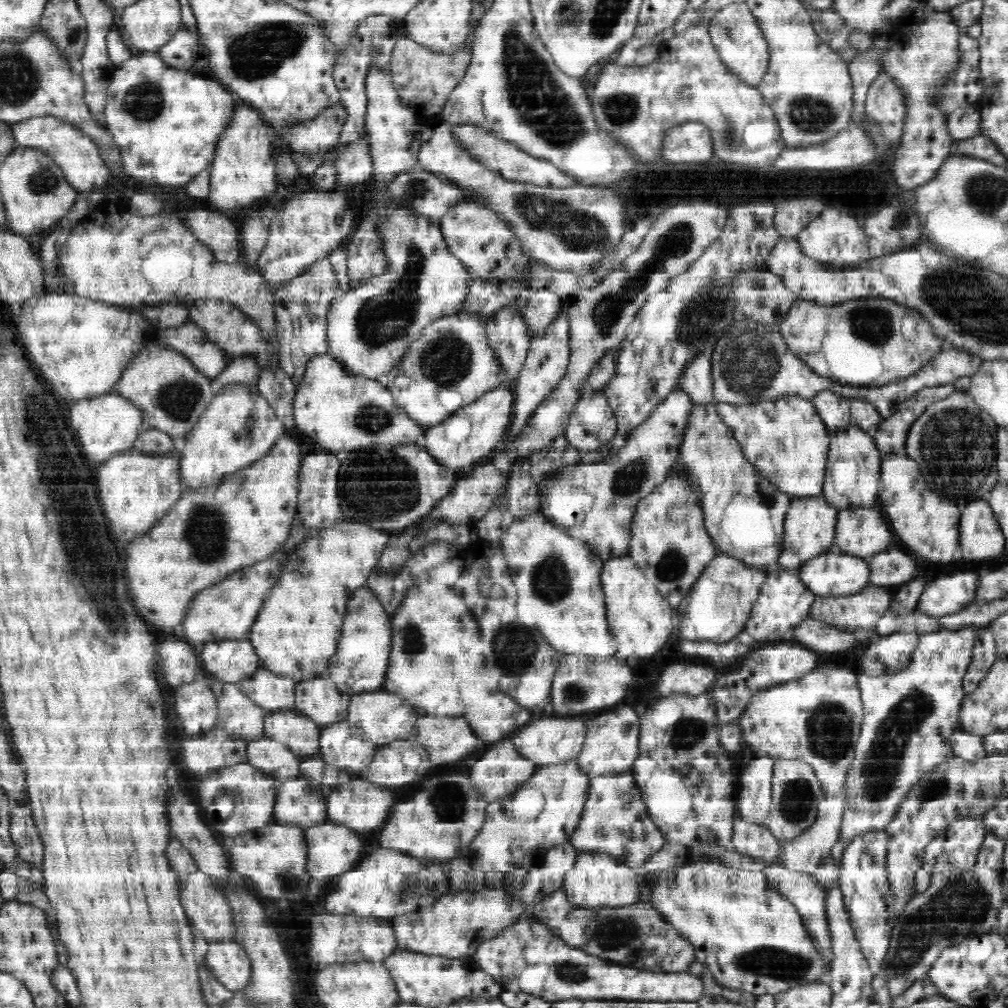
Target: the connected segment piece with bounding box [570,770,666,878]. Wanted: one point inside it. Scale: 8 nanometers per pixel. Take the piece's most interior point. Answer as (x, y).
(614, 821)

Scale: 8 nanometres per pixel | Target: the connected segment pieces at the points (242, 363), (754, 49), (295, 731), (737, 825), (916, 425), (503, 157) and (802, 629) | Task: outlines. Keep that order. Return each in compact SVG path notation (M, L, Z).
M250 355L235 356L223 370L222 375L218 374L216 379L212 379L215 392L222 389L223 386L237 386L244 384L246 387L256 387L261 374L261 367L256 361L256 356Z
M747 2L732 3L720 8L712 17L708 32L723 66L726 66L730 74L746 84L757 87L766 74L770 51L762 29L758 26L758 21L751 13Z
M268 712L264 720L265 736L284 743L299 757L318 756L319 736L322 725L300 712Z
M736 814L731 844L734 851L749 856L754 861L771 865L777 862L780 854L779 840L768 827L745 822Z
M955 390L944 400L931 404L926 412L912 423L906 438L905 452L918 462L924 480L936 495L959 506L974 500L986 500L994 485L1000 482L996 455L998 427L994 419L976 404L968 392Z
M454 125L453 136L456 136L457 140L460 140L461 144L468 148L470 156L476 157L482 164L492 168L494 172L498 172L506 180L530 182L536 186L562 186L562 188L578 182L572 176L564 174L562 170L554 168L552 162L534 158L531 154L524 152L516 143L508 143L504 139L499 139L496 135L490 134L476 125Z
M810 616L795 625L793 630L800 645L817 653L845 651L858 639L855 633L838 630Z

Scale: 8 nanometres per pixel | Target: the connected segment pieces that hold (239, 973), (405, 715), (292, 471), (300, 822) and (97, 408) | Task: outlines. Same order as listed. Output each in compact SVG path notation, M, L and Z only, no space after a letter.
M236 940L208 943L203 962L229 990L242 991L249 983L251 962L245 949Z
M364 692L352 694L349 702L347 721L355 731L362 732L365 737L376 745L386 745L392 740L404 740L412 734L412 716L414 724L418 720L418 712L408 706L405 700L390 692Z
M284 435L260 460L237 470L232 476L227 477L225 482L213 487L189 488L183 491L168 514L157 520L158 524L162 524L164 520L168 522L182 520L186 524L182 540L162 536L154 540L150 532L146 532L146 536L142 538L130 540L130 544L124 546L126 548L124 562L126 562L130 596L134 600L138 616L144 618L149 626L150 624L160 628L180 626L182 618L186 616L186 604L190 604L190 600L194 600L194 596L200 590L219 584L219 581L226 580L231 573L244 566L266 560L276 551L281 552L297 513L298 474L302 460L298 442Z
M292 778L278 784L274 816L288 825L296 825L302 830L314 824L326 822L327 802L324 794L314 788L306 778Z
M115 391L100 398L96 396L96 398L80 400L70 410L70 422L72 422L72 428L76 430L78 444L82 452L94 462L104 462L115 453L131 450L143 430L142 421L140 409Z

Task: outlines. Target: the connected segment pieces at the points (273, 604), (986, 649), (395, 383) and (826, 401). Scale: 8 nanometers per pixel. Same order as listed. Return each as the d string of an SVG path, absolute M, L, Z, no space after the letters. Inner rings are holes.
M361 522L332 524L330 528L312 528L312 536L300 543L298 550L287 554L287 565L281 572L277 584L267 593L258 612L254 626L250 628L250 642L255 648L261 668L291 676L294 682L312 680L328 672L328 660L336 652L338 639L342 634L342 622L347 614L346 603L358 588L367 588L368 576L376 568L380 555L388 546L390 537L395 533L379 531Z
M981 626L973 646L971 663L963 679L965 694L970 694L973 690L976 690L980 681L985 677L985 674L997 659L994 635L988 626Z
M459 312L438 318L422 330L419 340L410 344L398 368L382 377L381 381L394 395L395 403L401 406L412 420L416 420L427 429L450 418L460 408L472 404L486 392L494 388L502 388L507 384L507 380L503 380L503 368L500 368L499 361L495 358L487 340L486 326L486 321L472 313Z
M826 389L818 392L811 400L815 404L817 414L821 416L831 434L838 432L839 429L847 428L851 424L848 398Z

